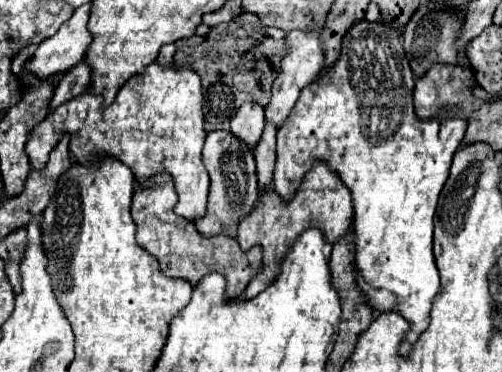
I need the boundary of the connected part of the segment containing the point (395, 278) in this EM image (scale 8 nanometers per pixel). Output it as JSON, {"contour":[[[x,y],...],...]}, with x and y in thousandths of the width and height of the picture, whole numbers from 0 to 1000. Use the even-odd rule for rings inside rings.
{"contour":[[[719,51],[687,89],[675,159],[639,191],[612,234],[604,234],[572,325],[552,355],[552,444],[548,513],[564,535],[580,535],[604,470],[627,427],[643,427],[667,454],[703,524],[703,610],[707,610],[707,712],[719,782],[755,836],[787,831],[819,868],[811,911],[795,949],[811,954],[835,895],[855,874],[855,836],[875,782],[875,734],[863,702],[863,589],[875,519],[890,487],[898,427],[914,401],[930,325],[863,315],[835,320],[823,293],[823,191],[811,169],[799,83],[763,56]]]}

